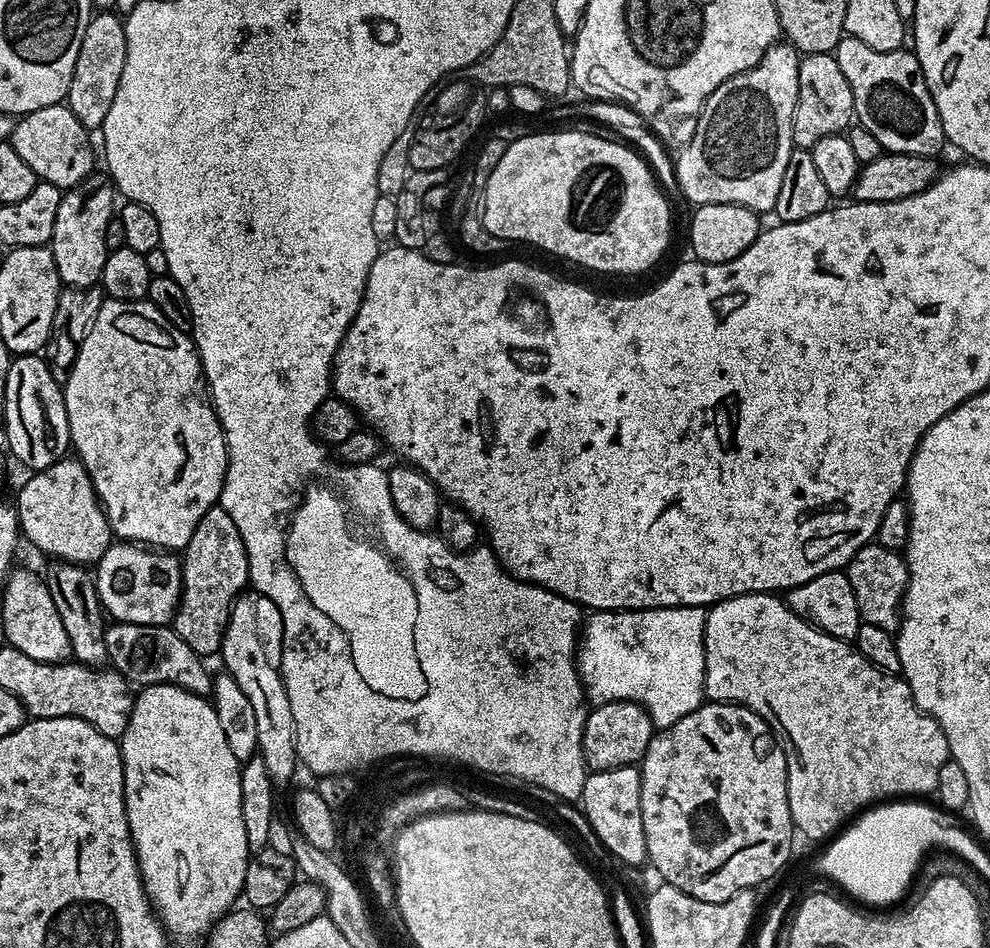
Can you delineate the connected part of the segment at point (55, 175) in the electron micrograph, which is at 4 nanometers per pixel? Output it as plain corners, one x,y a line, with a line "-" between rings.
61,102
54,106
42,106
42,110
34,110
30,114
19,117
12,127
10,142
14,150
26,161
30,170
34,170
37,181
53,184
62,190
76,187
89,176
92,168
98,164
98,152
92,149
89,129
74,118
67,103

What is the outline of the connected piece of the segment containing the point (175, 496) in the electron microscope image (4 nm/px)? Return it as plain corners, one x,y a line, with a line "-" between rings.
105,299
103,306
98,310
98,318
94,318
94,322
90,326
90,330
86,334
86,338
82,342
82,346
78,350
78,358
74,362
74,366
70,370
67,380
63,381
64,401
66,402
66,418
70,426
70,448
74,453
75,459
82,462
82,466
86,466
86,474
90,474
90,482
94,486
96,496
100,500
100,505
104,507
104,513
108,519
108,525
112,527
113,537
119,538
124,542
134,544
142,544
157,550
183,550
190,542
190,538
194,534
194,530
198,526
198,522
202,522
202,514
206,514
206,510
217,507
220,499
220,491
224,485
224,475
228,469
228,451
226,450
226,438
222,426
218,422
218,414
212,405
212,398
208,395
208,381
204,379
204,371
202,370
202,362
200,355
196,349
196,343
193,342
191,335
185,329
175,328
170,321
164,317
162,310
158,310
158,306
149,304
147,299
143,300
109,300

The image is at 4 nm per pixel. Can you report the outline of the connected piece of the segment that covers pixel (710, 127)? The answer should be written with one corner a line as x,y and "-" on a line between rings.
777,42
766,52
762,62
742,74
736,74
700,108
695,117
696,129
688,145
675,157
679,195
684,195
692,206
701,204
737,204
757,214
771,213
778,202
778,189
782,187
782,174
790,162
793,150
794,110
798,106
798,68
801,53
787,42

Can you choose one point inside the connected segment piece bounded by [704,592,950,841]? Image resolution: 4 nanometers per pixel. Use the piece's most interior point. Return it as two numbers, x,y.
853,733

